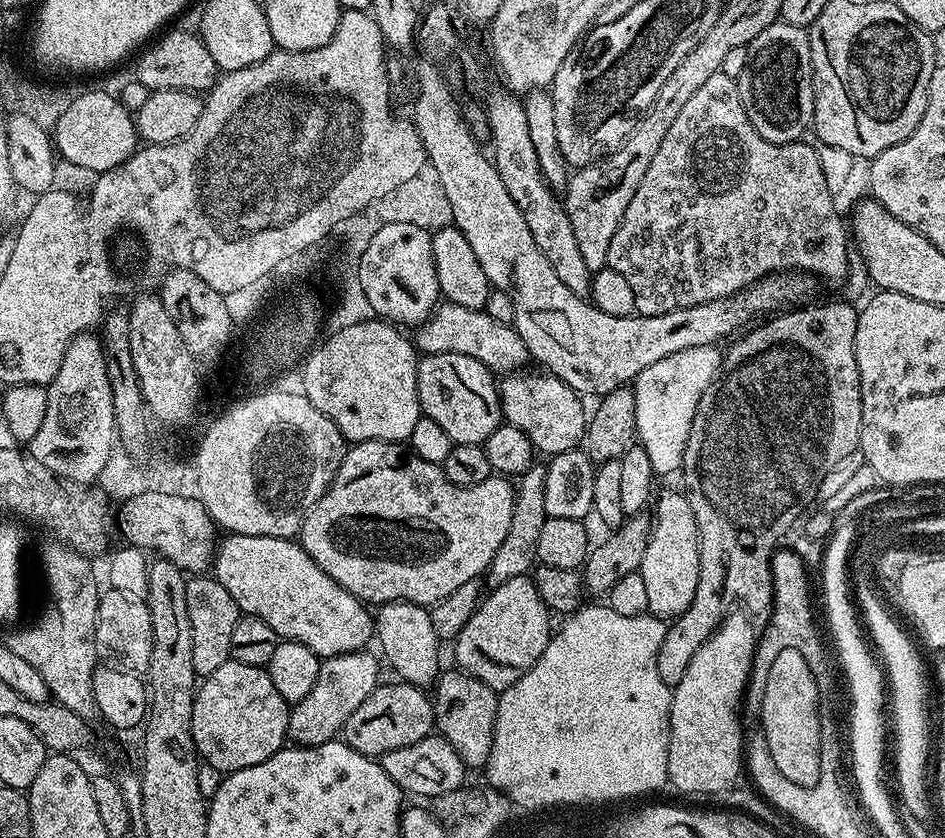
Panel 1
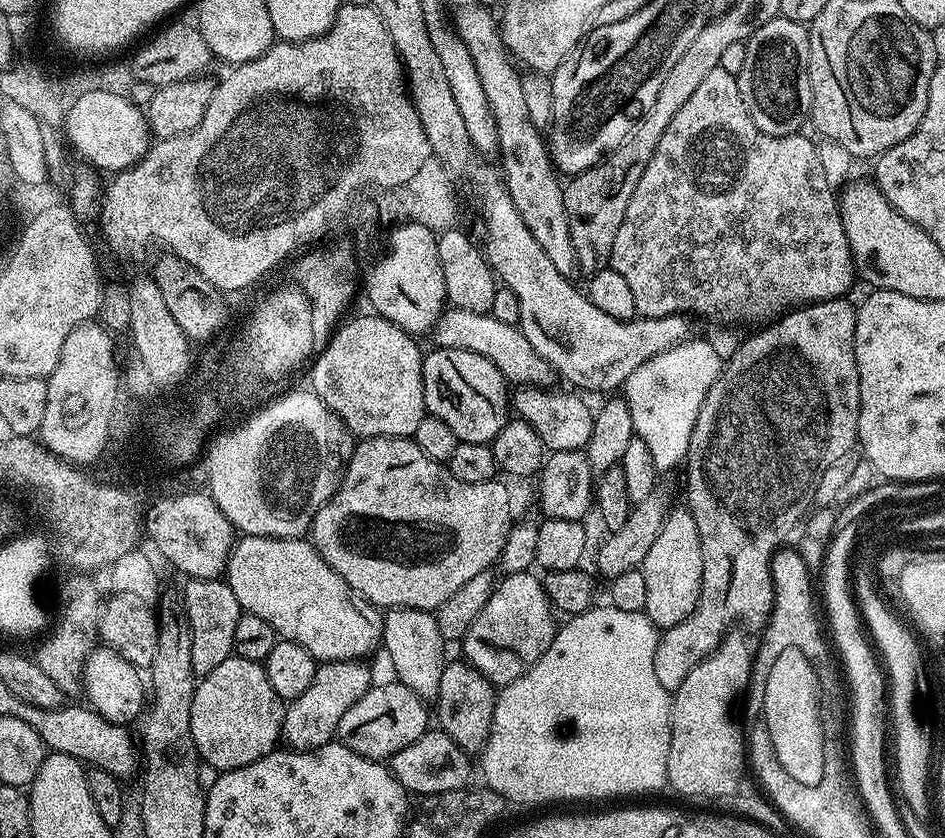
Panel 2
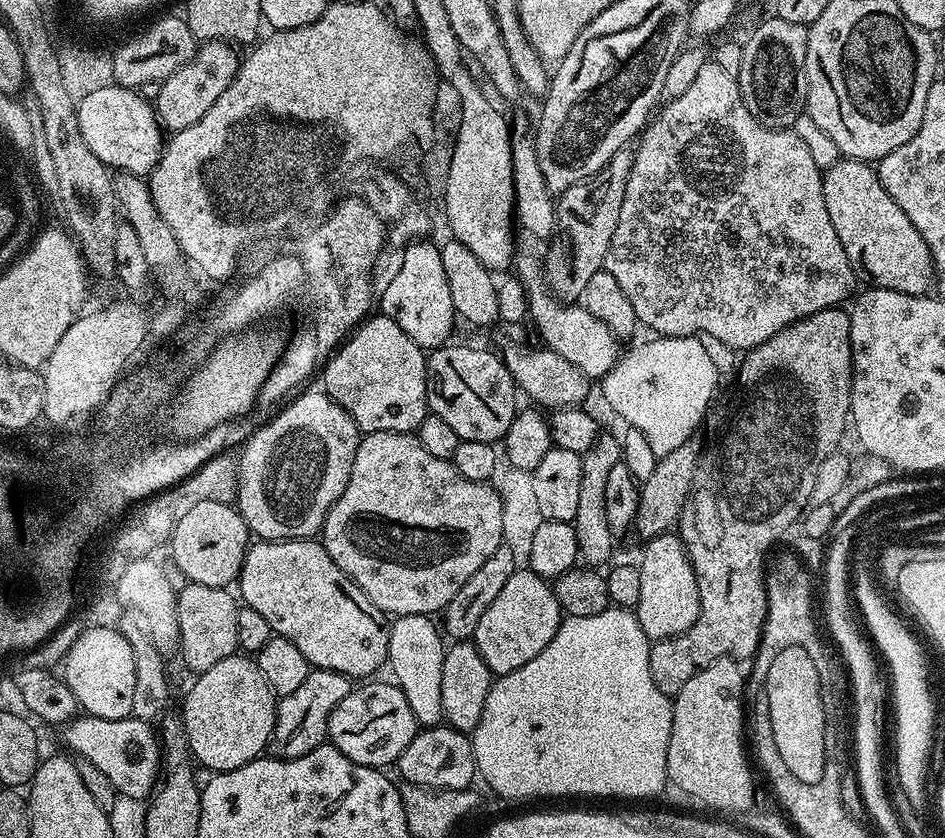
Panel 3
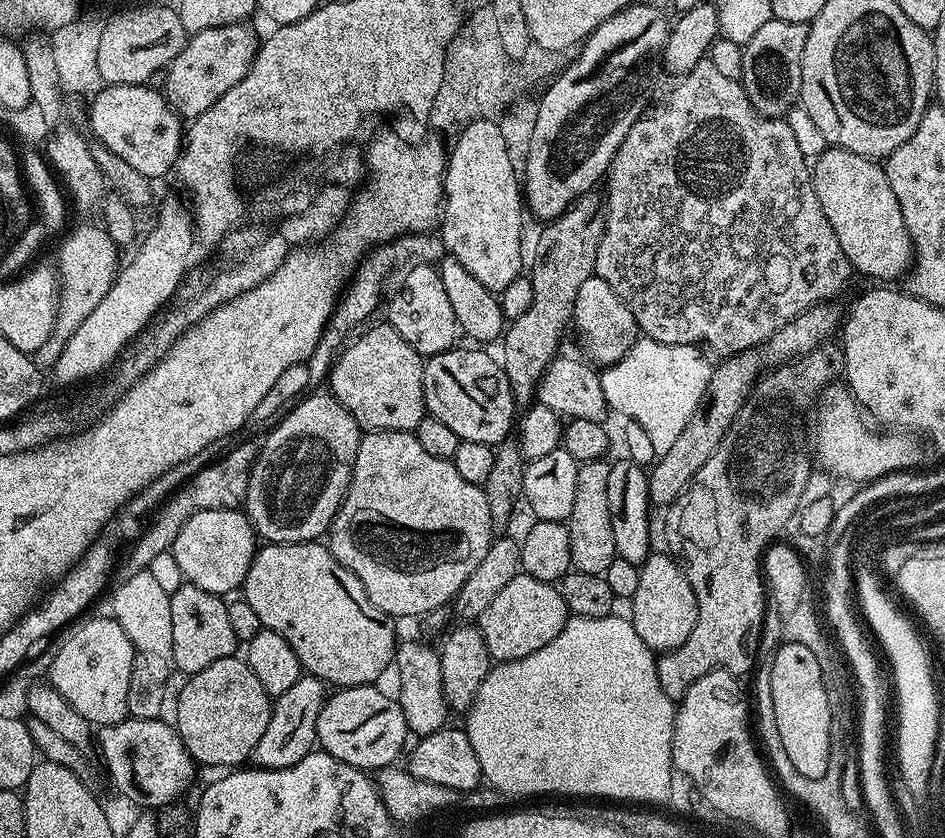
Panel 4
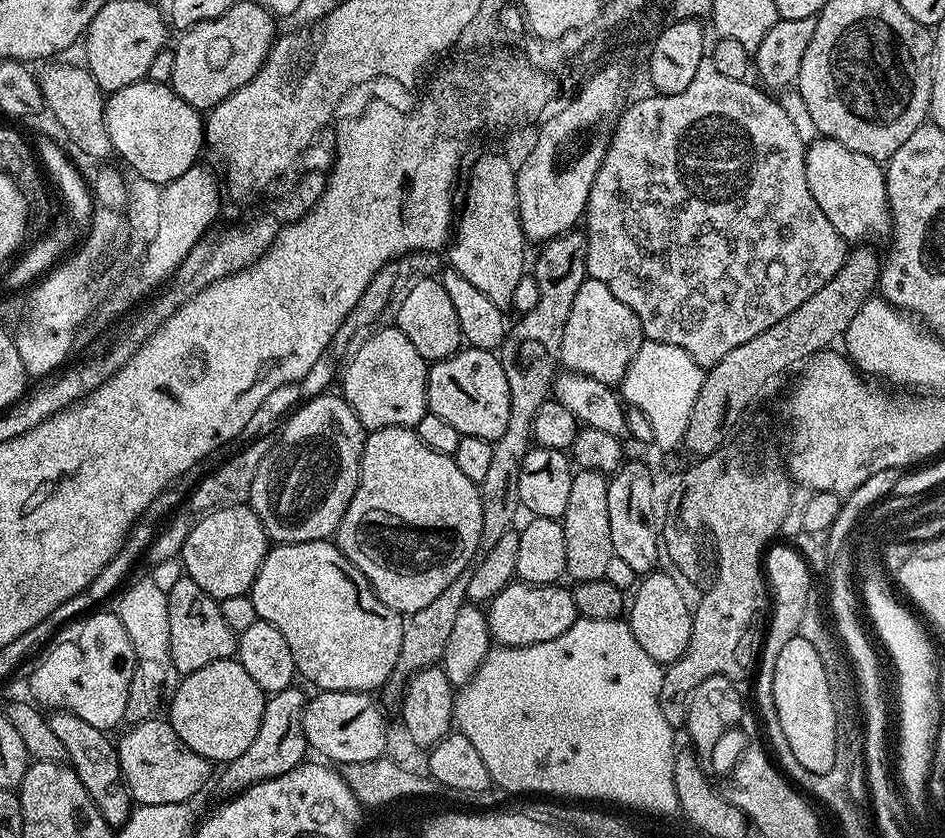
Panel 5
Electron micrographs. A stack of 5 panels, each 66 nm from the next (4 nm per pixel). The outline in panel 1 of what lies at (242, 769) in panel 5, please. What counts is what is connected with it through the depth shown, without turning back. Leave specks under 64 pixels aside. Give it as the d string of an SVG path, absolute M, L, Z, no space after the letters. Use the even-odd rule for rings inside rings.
M371 651L347 652L330 656L320 661L318 682L306 698L291 705L288 713L288 734L293 745L301 748L316 748L337 739L343 733L344 724L370 698L370 694L381 683L381 661L371 656Z

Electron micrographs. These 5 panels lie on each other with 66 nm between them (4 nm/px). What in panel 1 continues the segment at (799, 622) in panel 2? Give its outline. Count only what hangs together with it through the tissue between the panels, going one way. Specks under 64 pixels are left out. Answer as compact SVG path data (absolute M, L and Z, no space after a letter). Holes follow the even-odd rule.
M777 550L772 554L772 610L769 623L763 625L763 632L759 633L758 640L764 643L764 648L756 645L756 653L752 658L757 660L768 660L776 648L784 648L784 644L796 644L794 650L806 658L810 668L814 668L822 673L821 647L819 638L812 634L812 624L810 623L811 604L813 597L808 596L808 576L805 564L797 552L791 550Z

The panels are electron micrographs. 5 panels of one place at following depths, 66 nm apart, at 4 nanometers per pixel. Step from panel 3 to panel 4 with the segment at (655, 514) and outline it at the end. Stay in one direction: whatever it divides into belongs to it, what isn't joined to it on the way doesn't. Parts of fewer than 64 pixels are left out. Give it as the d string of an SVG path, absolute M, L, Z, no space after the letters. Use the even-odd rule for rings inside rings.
M836 302L815 304L804 312L799 312L786 326L782 326L769 340L755 348L736 352L733 356L721 359L712 370L712 381L708 384L708 394L699 412L686 422L686 430L678 434L674 446L666 450L651 465L648 472L648 498L653 505L671 506L676 499L684 495L691 484L694 474L702 470L702 462L716 454L722 438L731 430L731 424L742 410L745 400L751 395L758 380L769 370L779 368L789 361L796 361L801 356L814 351L829 338L837 335L842 324L842 308Z

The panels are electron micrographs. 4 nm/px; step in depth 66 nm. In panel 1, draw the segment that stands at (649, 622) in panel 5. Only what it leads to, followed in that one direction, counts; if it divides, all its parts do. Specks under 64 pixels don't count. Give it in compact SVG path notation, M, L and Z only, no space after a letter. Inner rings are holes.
M683 491L664 492L659 496L660 493L654 500L654 527L638 571L642 582L646 582L648 612L661 618L675 618L688 609L690 602L694 602L698 590L700 535L694 510L690 510L690 502Z

